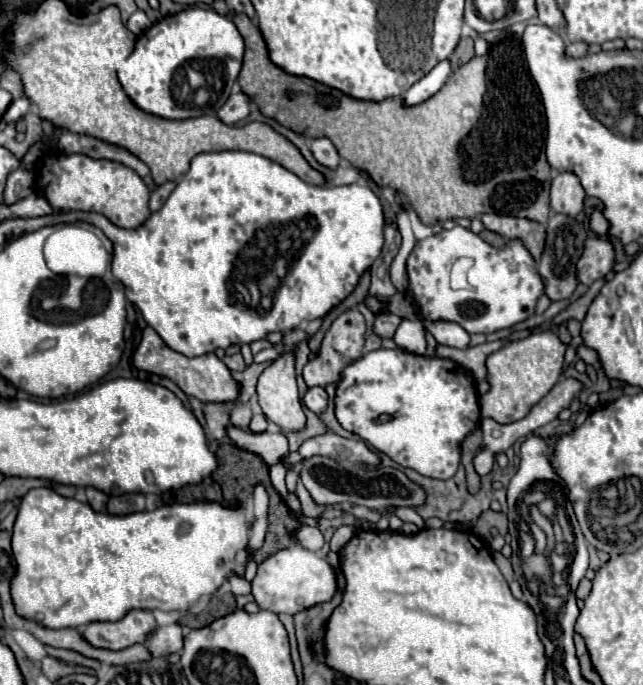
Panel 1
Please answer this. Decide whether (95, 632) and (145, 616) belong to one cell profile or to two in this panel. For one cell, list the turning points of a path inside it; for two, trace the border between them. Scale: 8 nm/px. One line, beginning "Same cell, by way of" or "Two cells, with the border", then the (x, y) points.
Same cell, by way of (120, 626), (130, 616)

